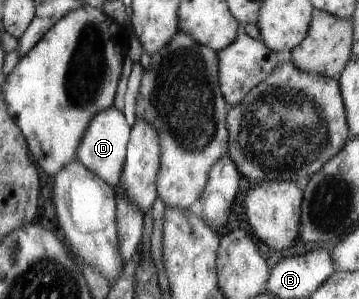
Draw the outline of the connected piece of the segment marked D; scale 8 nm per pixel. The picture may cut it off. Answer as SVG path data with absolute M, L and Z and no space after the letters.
M113 107L104 109L91 118L87 124L83 136L79 140L79 146L75 150L76 160L90 172L93 172L104 183L115 187L121 176L121 168L125 162L126 145L130 132L129 126L125 123L122 112L115 110Z

